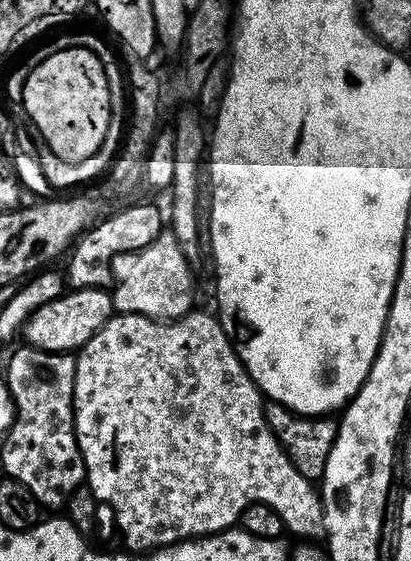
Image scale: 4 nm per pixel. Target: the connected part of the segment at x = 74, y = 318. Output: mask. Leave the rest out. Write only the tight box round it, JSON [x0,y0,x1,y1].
[23,289,113,352]

